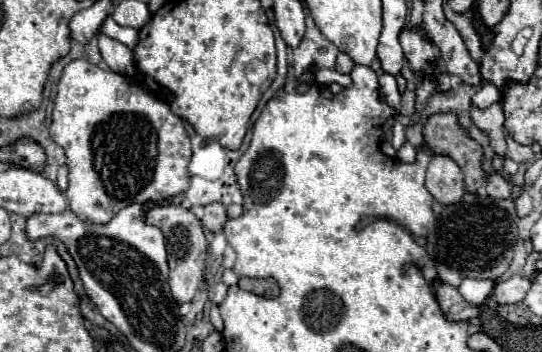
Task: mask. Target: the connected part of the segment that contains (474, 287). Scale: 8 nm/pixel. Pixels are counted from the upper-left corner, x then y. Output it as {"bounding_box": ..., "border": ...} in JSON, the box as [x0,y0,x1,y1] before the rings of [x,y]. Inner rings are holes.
{"bounding_box":[459,279,495,305],"border":[[[465,279],[461,285],[459,285],[459,293],[473,305],[481,305],[489,291],[493,289],[495,281],[491,279]]]}

